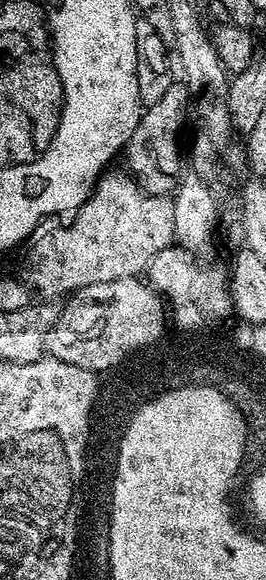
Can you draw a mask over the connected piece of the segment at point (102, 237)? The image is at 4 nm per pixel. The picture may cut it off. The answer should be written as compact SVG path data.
M110 171L99 176L90 197L74 212L75 220L68 227L50 227L50 222L44 221L26 240L25 279L43 297L67 297L95 283L136 278L155 255L172 246L175 217L168 196L149 195L130 174Z

